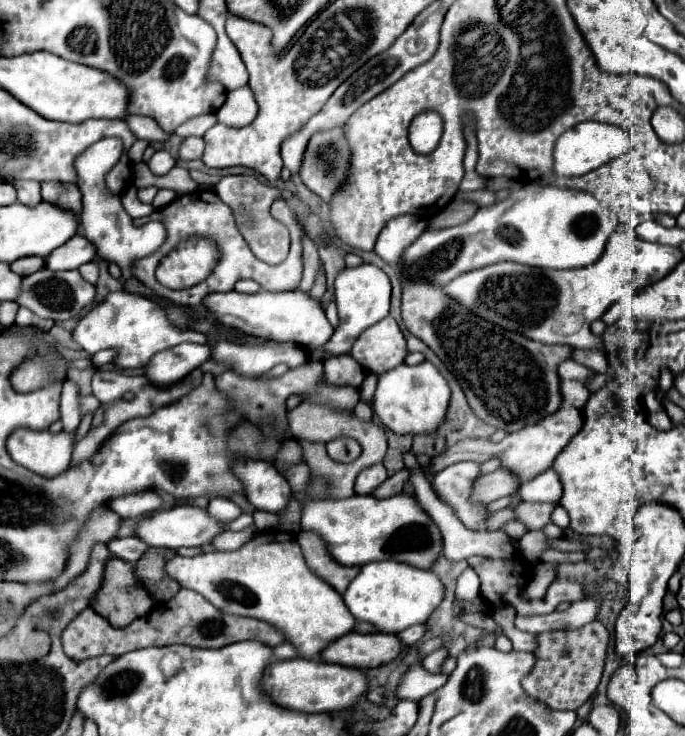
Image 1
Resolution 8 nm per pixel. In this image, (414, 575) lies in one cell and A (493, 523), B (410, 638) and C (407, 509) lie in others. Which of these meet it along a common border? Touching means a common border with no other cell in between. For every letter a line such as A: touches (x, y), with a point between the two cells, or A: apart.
A: apart
B: touches (410, 626)
C: touches (396, 561)

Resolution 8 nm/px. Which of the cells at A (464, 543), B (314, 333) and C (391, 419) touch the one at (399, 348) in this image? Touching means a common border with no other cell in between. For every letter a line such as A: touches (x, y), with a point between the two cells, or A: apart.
A: apart
B: apart
C: touches (392, 369)

